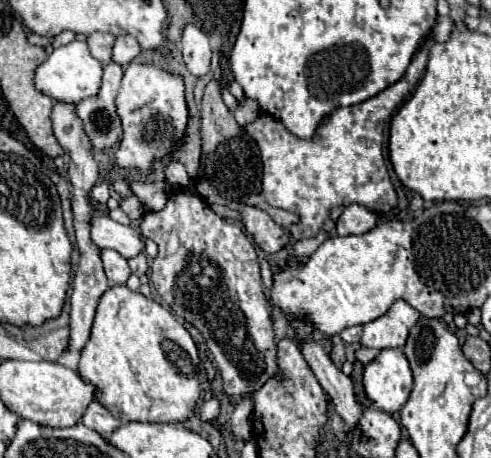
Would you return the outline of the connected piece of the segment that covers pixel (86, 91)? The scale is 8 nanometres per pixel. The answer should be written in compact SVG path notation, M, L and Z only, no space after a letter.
M71 41L59 49L55 49L37 69L35 69L35 89L39 93L49 95L55 101L63 103L79 103L91 95L97 95L101 87L103 67L89 53L85 41Z

